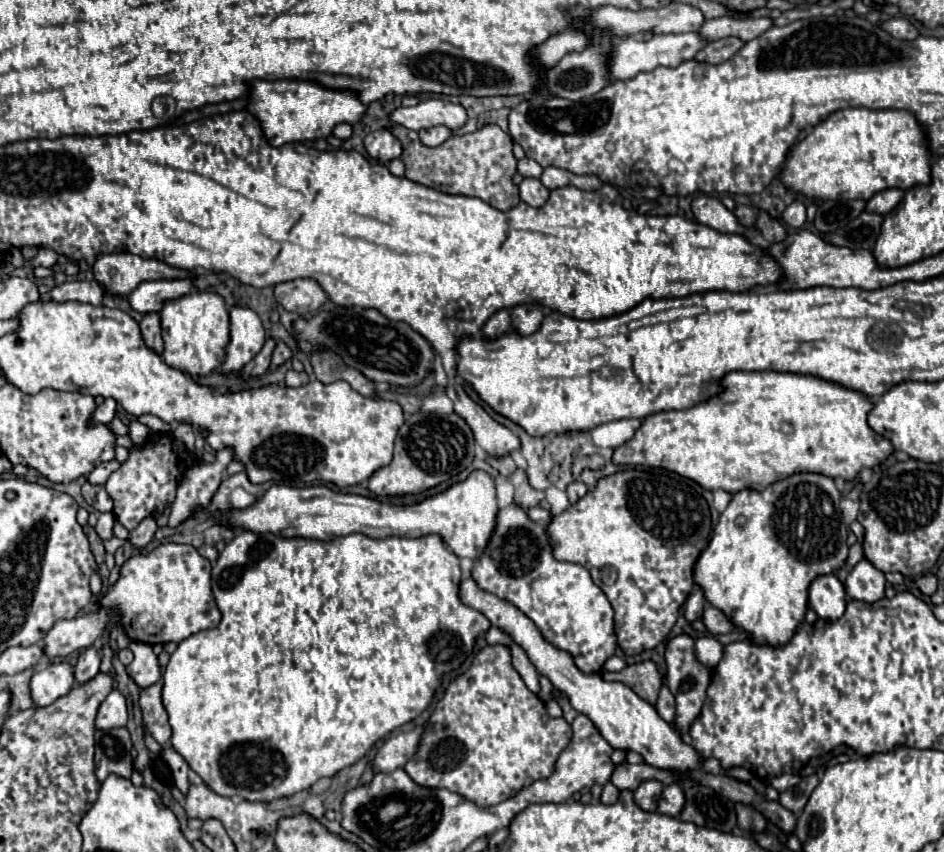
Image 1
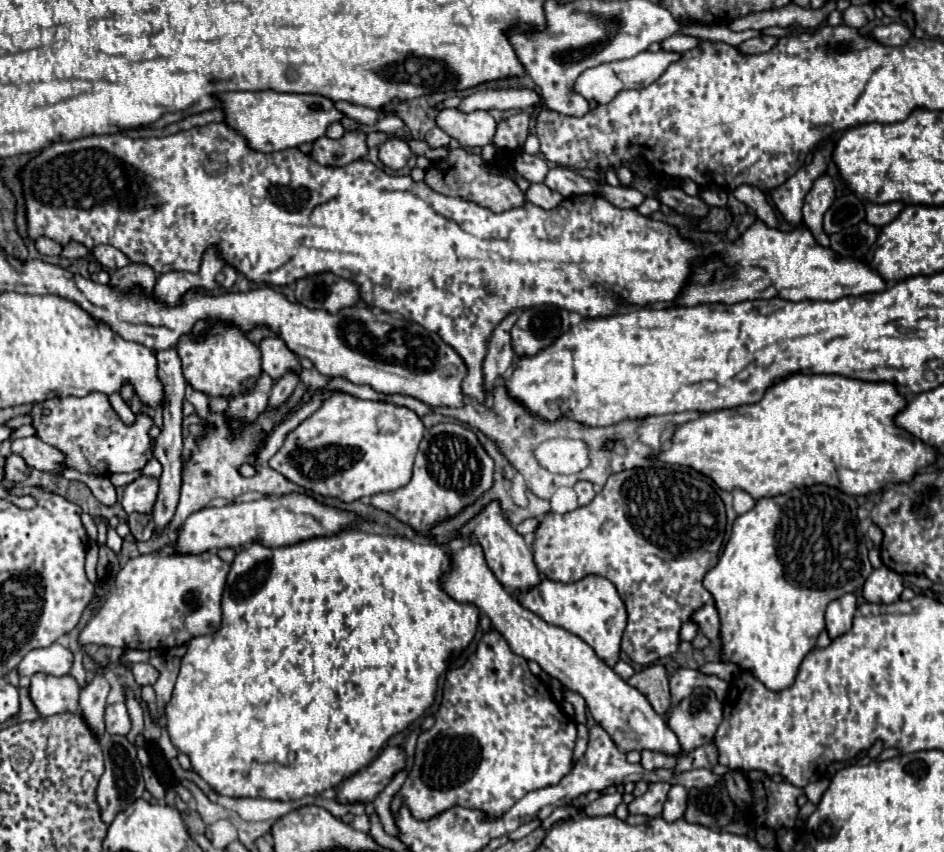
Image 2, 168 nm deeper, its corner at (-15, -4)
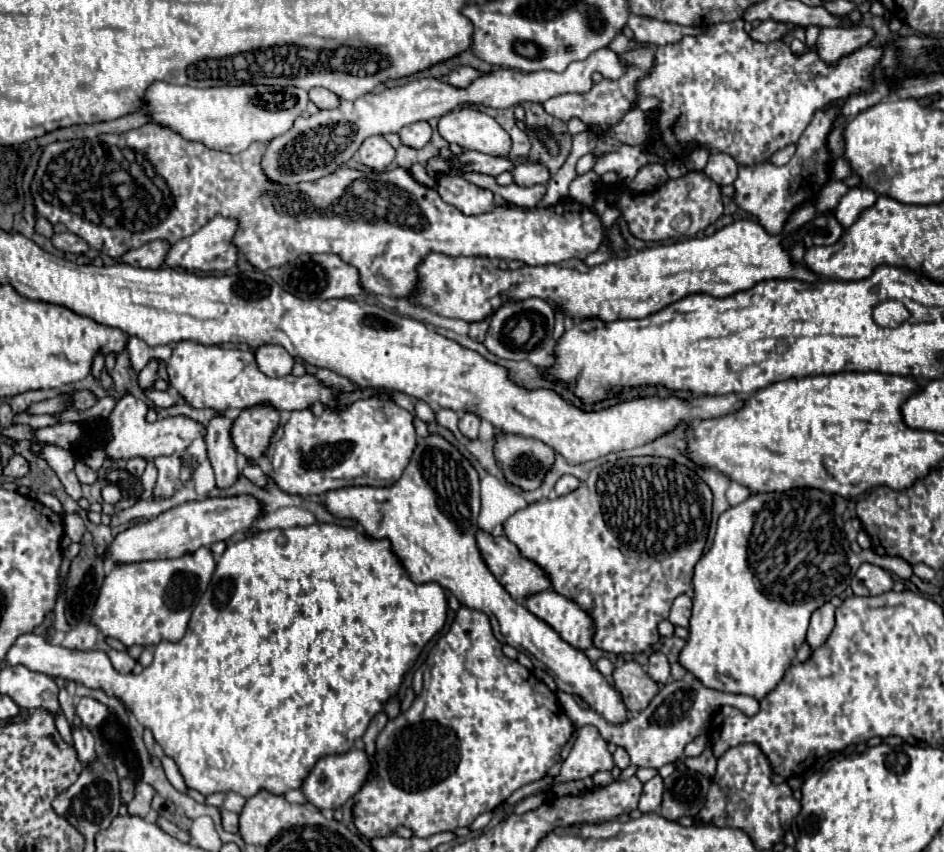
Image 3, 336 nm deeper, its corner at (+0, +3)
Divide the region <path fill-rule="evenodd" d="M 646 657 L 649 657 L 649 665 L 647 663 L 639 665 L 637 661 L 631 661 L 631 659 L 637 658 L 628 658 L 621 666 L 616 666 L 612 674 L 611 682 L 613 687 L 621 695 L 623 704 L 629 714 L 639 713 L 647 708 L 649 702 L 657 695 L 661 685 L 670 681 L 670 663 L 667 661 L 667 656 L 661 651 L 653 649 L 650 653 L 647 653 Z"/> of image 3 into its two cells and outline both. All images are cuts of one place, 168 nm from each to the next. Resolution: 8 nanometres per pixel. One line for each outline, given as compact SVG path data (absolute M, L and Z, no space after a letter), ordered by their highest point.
M653 649L646 657L649 657L649 665L645 663L647 675L658 685L667 684L670 681L670 663L667 661L667 656Z
M628 658L621 666L616 666L616 669L612 674L611 682L613 687L619 692L619 695L621 695L621 699L623 700L627 712L629 712L629 714L634 714L647 708L649 702L657 695L661 685L658 685L656 681L653 681L653 679L647 675L643 663L642 665L639 665L637 661L631 661L631 659L637 658Z

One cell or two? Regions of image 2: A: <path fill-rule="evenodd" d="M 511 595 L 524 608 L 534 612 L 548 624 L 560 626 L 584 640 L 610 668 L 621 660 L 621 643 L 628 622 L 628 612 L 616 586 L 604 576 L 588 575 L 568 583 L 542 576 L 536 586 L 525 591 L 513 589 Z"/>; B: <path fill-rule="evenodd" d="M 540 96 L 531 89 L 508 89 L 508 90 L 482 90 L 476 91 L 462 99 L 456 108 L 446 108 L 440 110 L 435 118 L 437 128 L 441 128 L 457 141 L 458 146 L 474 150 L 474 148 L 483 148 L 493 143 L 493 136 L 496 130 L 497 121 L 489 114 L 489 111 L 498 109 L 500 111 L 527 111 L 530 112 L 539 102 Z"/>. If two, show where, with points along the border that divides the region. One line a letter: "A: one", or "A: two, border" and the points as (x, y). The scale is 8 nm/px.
A: one
B: two, border (456, 107), (467, 112), (472, 110), (488, 111)

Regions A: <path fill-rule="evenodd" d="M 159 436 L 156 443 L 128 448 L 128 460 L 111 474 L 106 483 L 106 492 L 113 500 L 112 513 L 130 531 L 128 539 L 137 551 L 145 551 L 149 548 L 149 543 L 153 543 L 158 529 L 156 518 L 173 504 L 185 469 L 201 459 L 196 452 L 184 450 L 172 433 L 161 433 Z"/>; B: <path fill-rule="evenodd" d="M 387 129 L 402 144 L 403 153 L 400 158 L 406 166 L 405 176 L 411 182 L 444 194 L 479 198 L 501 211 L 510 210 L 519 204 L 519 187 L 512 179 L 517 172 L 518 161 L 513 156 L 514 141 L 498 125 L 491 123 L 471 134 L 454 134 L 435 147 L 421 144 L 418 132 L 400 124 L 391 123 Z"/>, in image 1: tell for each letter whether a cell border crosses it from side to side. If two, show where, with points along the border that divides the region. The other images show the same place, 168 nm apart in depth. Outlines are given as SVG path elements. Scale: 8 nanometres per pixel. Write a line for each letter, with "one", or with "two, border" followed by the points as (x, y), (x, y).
A: two, border (156, 517), (153, 514), (147, 515), (130, 531)
B: one

